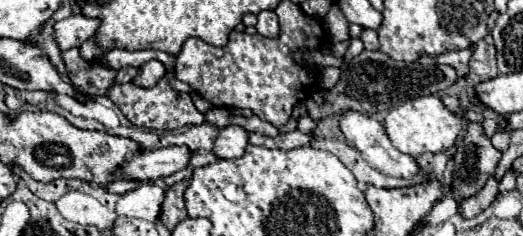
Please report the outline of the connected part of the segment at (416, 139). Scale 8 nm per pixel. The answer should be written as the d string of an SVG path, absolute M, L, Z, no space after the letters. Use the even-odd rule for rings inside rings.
M420 96L412 98L396 108L392 108L386 116L386 134L392 140L394 148L398 148L404 154L410 156L420 156L424 152L442 152L450 146L454 146L456 138L462 132L464 118L468 120L478 120L478 114L472 110L462 110L462 112L450 112L438 96Z

